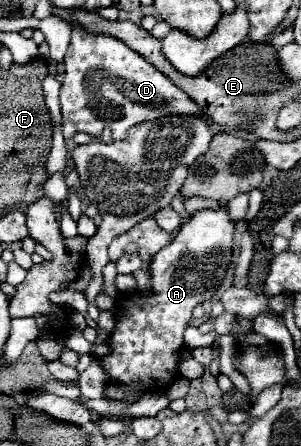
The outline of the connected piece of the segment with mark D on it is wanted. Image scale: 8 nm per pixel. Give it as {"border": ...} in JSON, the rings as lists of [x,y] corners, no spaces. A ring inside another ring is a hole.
{"border":[[[72,27],[72,41],[68,45],[64,57],[66,73],[60,89],[60,105],[62,105],[62,121],[64,121],[64,139],[70,141],[76,133],[84,131],[90,135],[100,135],[104,127],[112,127],[114,139],[124,139],[128,129],[150,119],[158,119],[164,115],[202,115],[202,109],[182,91],[178,89],[164,73],[154,69],[140,53],[124,45],[124,41],[108,35],[88,33],[84,27]]]}

